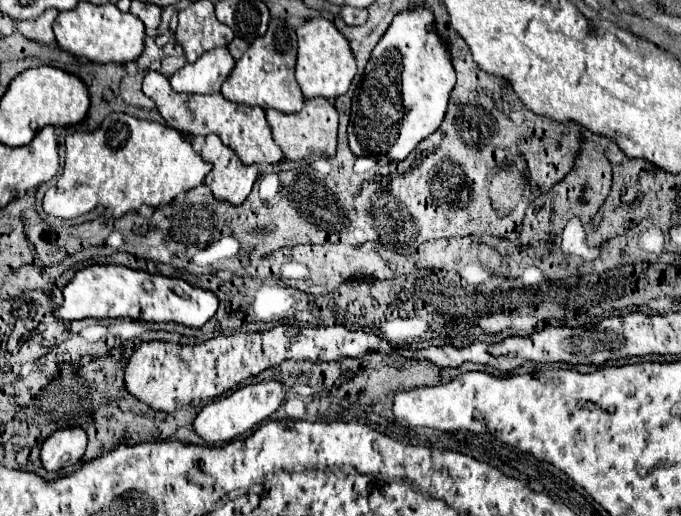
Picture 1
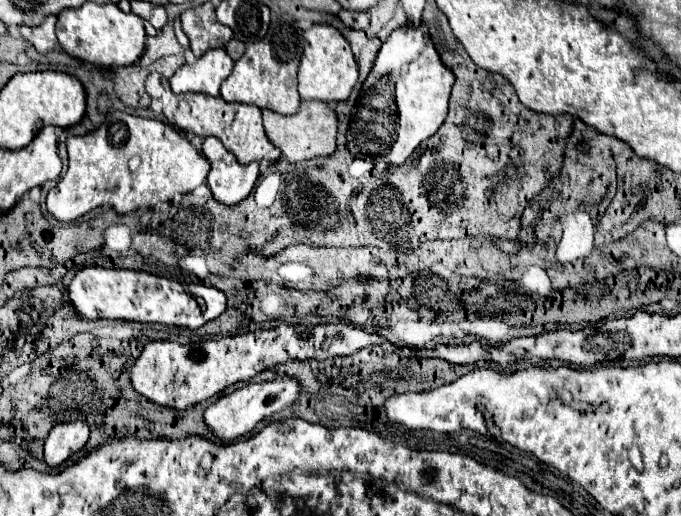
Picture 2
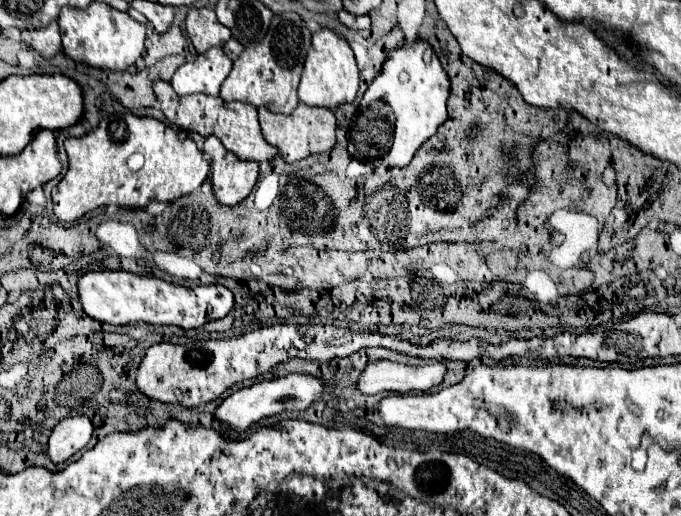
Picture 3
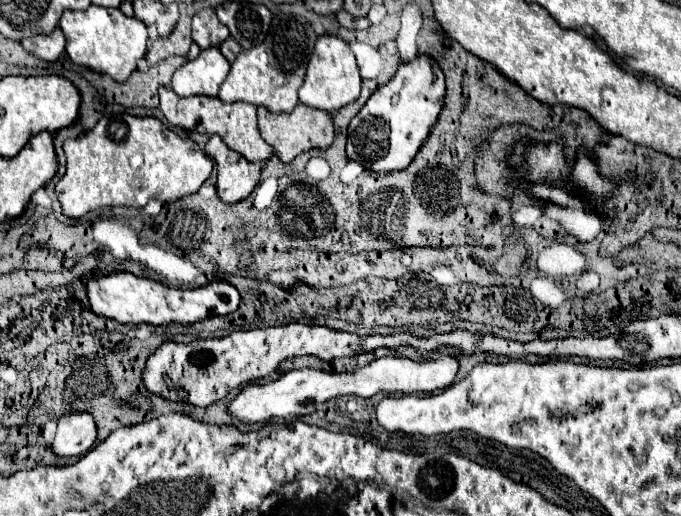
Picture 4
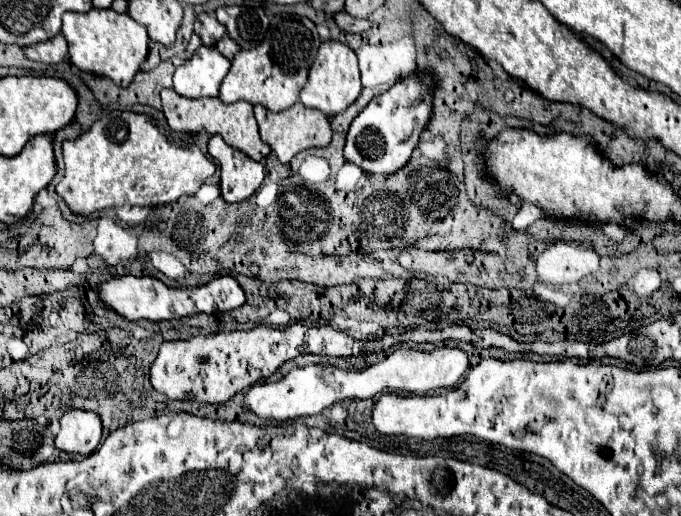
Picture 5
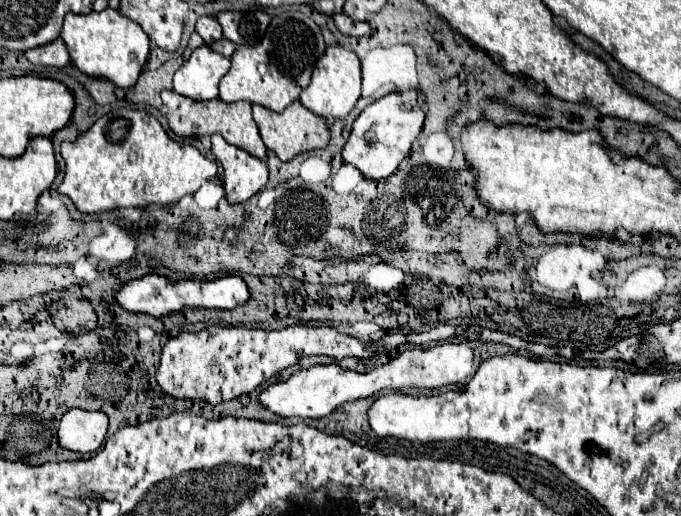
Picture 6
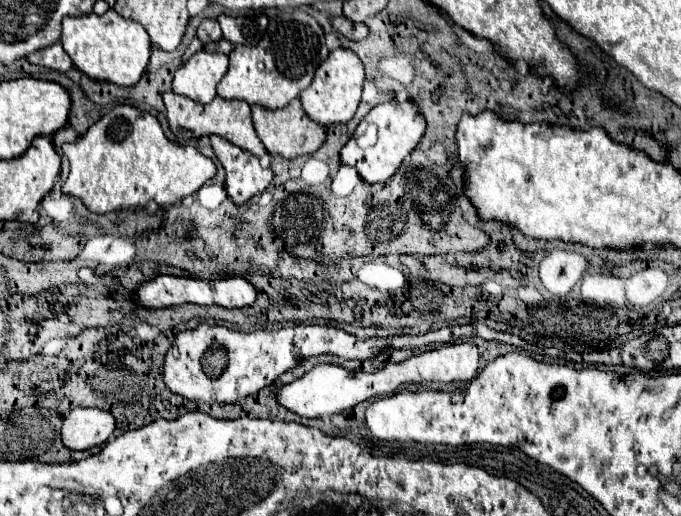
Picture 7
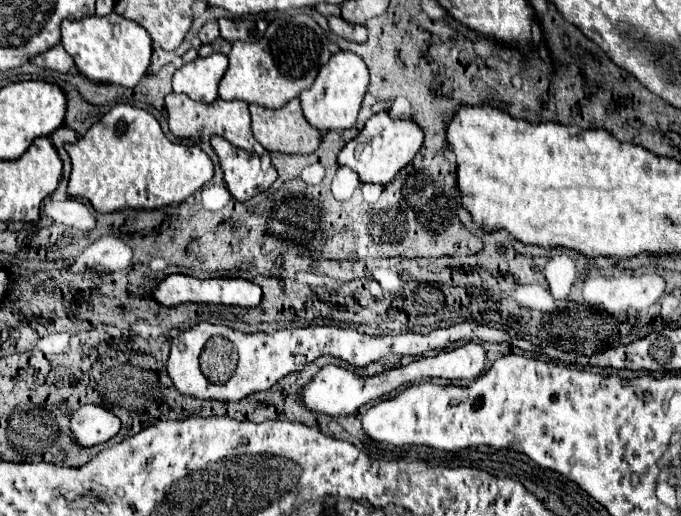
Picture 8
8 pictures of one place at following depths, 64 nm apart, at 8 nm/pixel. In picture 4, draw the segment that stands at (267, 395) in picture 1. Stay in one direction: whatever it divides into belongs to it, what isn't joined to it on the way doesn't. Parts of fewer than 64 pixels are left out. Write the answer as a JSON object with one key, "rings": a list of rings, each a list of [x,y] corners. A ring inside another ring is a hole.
{"rings":[[[442,354],[436,360],[412,360],[406,356],[384,356],[356,372],[328,372],[316,368],[290,370],[278,380],[246,386],[230,404],[230,412],[244,422],[266,422],[270,418],[294,418],[316,412],[316,408],[338,396],[370,398],[378,392],[386,394],[420,394],[436,392],[454,384],[460,370],[456,354]]]}

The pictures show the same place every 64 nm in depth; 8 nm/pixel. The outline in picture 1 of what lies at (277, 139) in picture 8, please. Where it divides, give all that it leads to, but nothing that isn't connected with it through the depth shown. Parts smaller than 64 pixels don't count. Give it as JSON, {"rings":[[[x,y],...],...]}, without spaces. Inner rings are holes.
{"rings":[[[310,98],[296,114],[282,114],[278,110],[266,110],[266,120],[272,130],[274,142],[284,152],[286,160],[302,160],[310,156],[332,156],[336,152],[338,112],[326,98]]]}

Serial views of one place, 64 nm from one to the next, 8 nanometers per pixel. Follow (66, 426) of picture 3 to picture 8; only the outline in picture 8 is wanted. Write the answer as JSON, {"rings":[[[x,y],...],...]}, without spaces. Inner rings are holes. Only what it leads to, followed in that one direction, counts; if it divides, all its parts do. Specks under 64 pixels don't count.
{"rings":[[[86,404],[76,410],[70,422],[72,436],[80,446],[104,444],[120,432],[120,426],[122,422],[118,416],[96,404]]]}

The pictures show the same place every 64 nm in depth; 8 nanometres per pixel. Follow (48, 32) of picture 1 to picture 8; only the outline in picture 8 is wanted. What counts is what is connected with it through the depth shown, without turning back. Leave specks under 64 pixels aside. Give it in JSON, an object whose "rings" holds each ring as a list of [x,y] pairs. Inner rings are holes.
{"rings":[[[62,44],[50,48],[48,52],[42,52],[42,54],[34,56],[34,58],[32,58],[32,64],[40,66],[40,68],[46,68],[46,70],[62,72],[62,74],[68,74],[68,72],[72,72],[72,68],[74,68],[74,60],[72,60],[72,56],[62,48]]]}

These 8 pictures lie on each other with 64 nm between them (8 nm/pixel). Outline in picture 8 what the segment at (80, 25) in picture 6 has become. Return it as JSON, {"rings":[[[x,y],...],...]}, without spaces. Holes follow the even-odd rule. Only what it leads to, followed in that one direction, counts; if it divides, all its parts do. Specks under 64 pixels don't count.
{"rings":[[[110,12],[104,18],[90,16],[74,22],[64,20],[62,46],[74,58],[76,68],[88,76],[88,80],[100,80],[126,88],[134,88],[140,82],[152,58],[152,40],[148,32],[140,24],[126,20],[116,12]]]}

